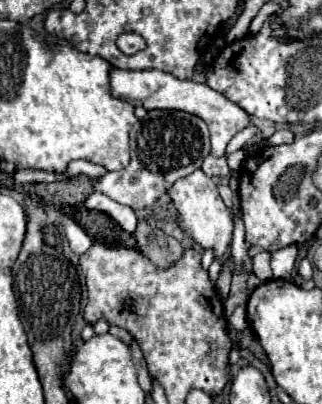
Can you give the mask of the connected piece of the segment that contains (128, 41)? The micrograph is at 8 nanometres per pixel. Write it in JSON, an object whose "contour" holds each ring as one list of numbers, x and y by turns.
{"contour":[[124,33,124,35,118,37,116,45,120,47,122,53,126,53,126,55,134,55,134,53,146,49,146,39,144,39,142,35,138,35,138,33]]}

